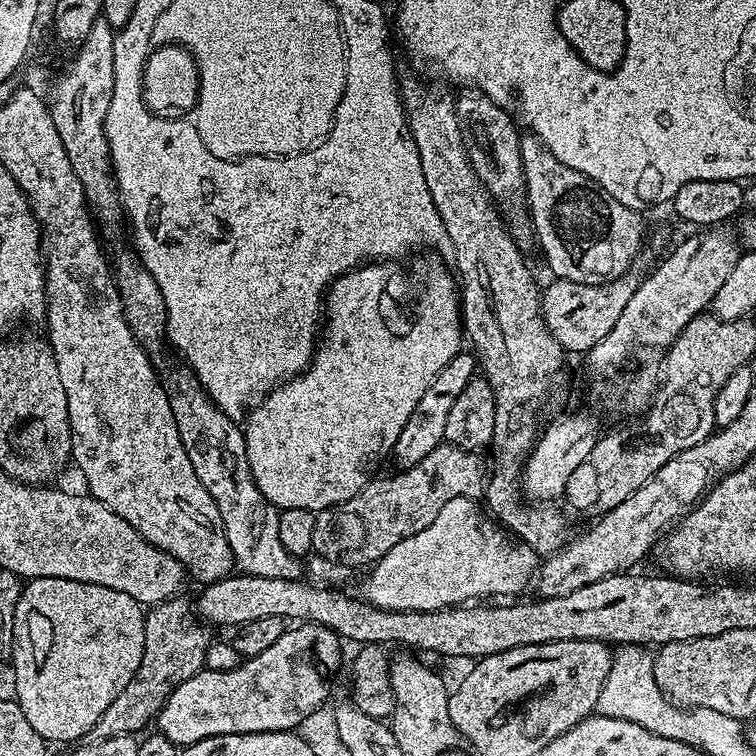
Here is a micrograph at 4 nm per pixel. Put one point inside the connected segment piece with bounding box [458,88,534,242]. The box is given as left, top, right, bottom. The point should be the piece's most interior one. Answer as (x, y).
(505, 184)

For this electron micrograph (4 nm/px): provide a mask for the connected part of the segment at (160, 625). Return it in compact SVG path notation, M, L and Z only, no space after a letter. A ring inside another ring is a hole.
M180 599L163 600L161 604L153 604L147 609L142 662L134 678L130 678L130 686L126 686L126 690L122 690L122 694L106 706L106 714L102 714L102 718L98 718L92 727L92 740L143 733L143 728L155 721L172 691L182 686L186 678L194 678L194 674L205 671L209 629L194 615L193 605Z

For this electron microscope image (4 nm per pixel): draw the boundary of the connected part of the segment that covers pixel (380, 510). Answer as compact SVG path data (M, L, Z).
M450 443L439 444L426 458L422 458L412 468L397 471L397 476L389 480L373 479L362 491L354 494L341 504L335 504L333 508L325 508L323 512L316 513L316 525L314 526L314 542L312 547L315 555L325 556L328 560L341 560L344 564L365 564L382 559L398 542L418 534L418 530L426 530L438 518L438 510L450 502L450 498L465 496L471 500L479 501L486 492L486 464L480 461L481 457L475 452L467 452Z

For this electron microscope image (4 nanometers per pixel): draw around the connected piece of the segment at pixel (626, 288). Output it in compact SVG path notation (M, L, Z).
M635 274L620 276L616 280L606 280L595 284L583 284L573 280L559 278L551 281L549 288L545 287L542 292L540 305L544 311L544 321L558 338L558 342L564 347L565 353L580 352L587 354L610 330L614 330L614 322L622 315L626 302L634 295L634 290L640 285L641 277Z

